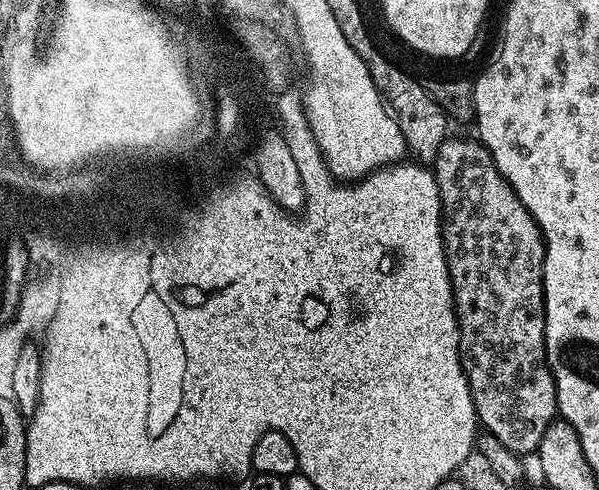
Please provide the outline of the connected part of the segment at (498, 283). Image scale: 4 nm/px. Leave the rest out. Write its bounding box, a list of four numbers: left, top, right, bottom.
[432,136,558,455]

